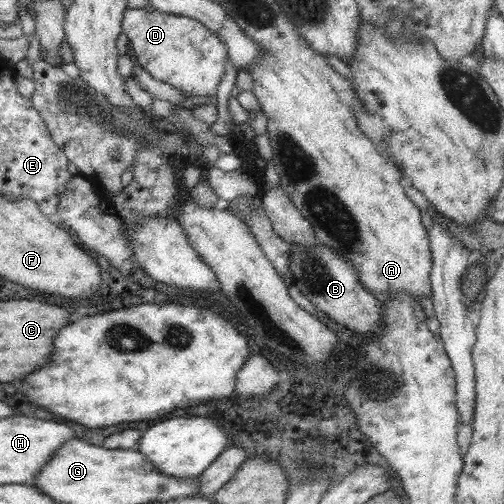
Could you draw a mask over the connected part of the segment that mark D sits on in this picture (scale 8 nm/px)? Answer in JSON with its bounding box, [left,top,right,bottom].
[122,8,227,96]

